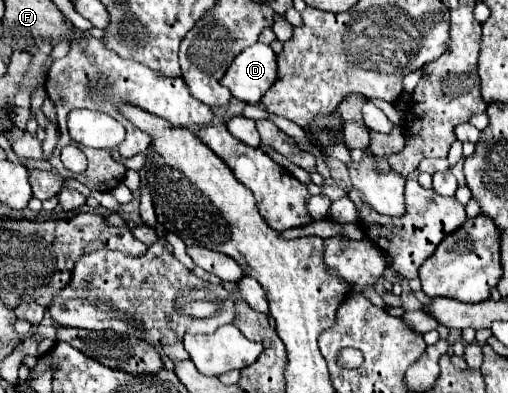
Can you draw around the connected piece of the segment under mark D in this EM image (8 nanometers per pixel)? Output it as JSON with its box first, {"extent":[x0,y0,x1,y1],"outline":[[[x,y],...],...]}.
{"extent":[222,42,276,102],"outline":[[[256,42],[240,52],[222,78],[234,98],[260,102],[264,92],[276,82],[276,54],[270,46]]]}

